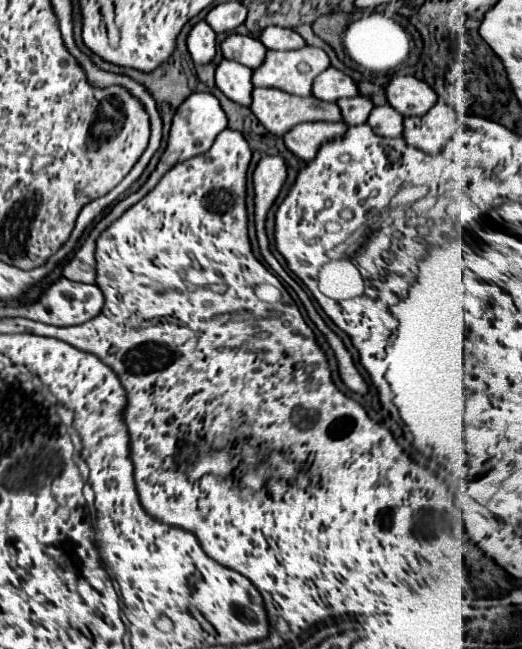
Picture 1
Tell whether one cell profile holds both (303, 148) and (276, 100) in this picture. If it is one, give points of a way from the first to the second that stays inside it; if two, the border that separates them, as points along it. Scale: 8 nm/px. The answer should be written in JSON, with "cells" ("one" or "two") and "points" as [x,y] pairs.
{"cells":"two","points":[[283,137],[284,134],[286,134],[286,132],[289,132],[292,128],[294,128],[294,126],[297,126],[302,122],[343,121]]}

